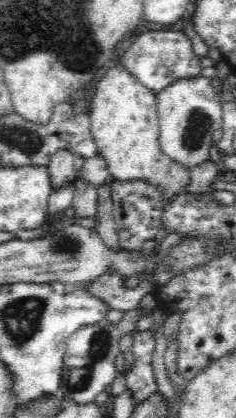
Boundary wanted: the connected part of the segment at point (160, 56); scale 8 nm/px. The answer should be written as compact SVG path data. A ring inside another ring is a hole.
M149 31L136 37L133 45L124 52L123 67L135 75L143 86L153 90L157 95L174 79L193 77L201 73L200 57L193 52L192 44L182 31Z

